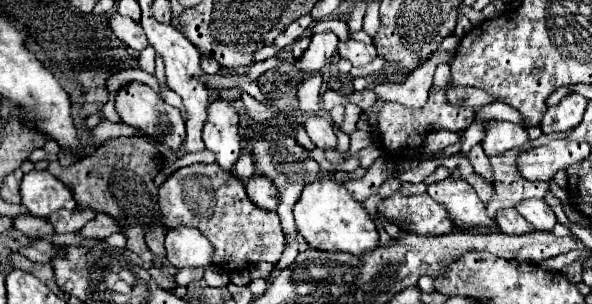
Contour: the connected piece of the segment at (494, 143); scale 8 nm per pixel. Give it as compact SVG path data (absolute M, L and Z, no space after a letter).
M492 120L492 124L486 124L484 128L482 148L486 156L500 156L512 148L522 148L526 142L528 142L526 128L516 126L512 122Z

